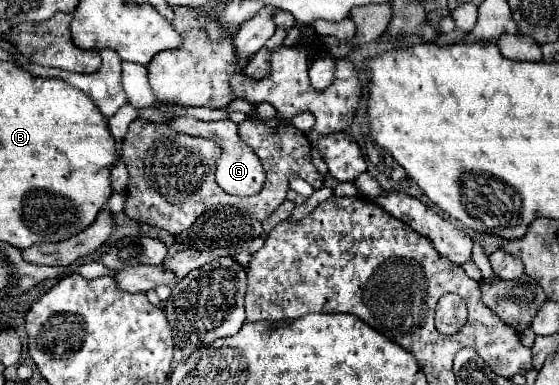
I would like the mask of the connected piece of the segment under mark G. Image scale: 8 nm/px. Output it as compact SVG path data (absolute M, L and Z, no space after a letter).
M174 117L174 119L166 121L166 125L172 127L172 131L176 131L176 133L212 139L222 147L222 157L216 163L216 183L220 183L220 187L226 193L230 193L230 195L256 195L260 191L260 187L264 185L264 169L260 165L260 159L256 157L256 153L250 147L246 147L238 139L238 125L236 123L232 123L228 119L204 123L204 121L198 121L194 117Z

